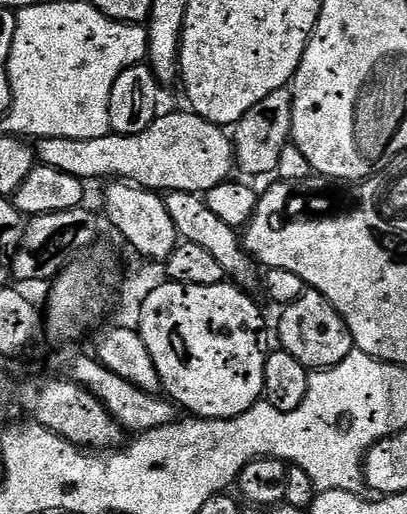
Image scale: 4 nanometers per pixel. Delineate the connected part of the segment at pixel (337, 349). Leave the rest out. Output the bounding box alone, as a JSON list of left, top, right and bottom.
[279,290,355,370]

